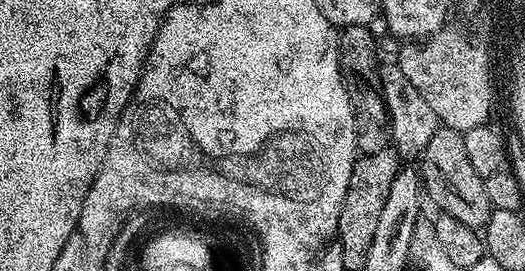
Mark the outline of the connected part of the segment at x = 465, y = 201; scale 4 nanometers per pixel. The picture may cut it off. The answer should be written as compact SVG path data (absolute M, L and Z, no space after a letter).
M444 125L438 126L436 133L427 141L427 149L419 156L419 174L423 180L423 191L426 196L433 198L433 203L440 214L455 217L455 221L463 221L463 225L483 229L489 220L489 214L494 211L488 199L485 179L475 173L470 158L467 157L467 145L462 132Z

